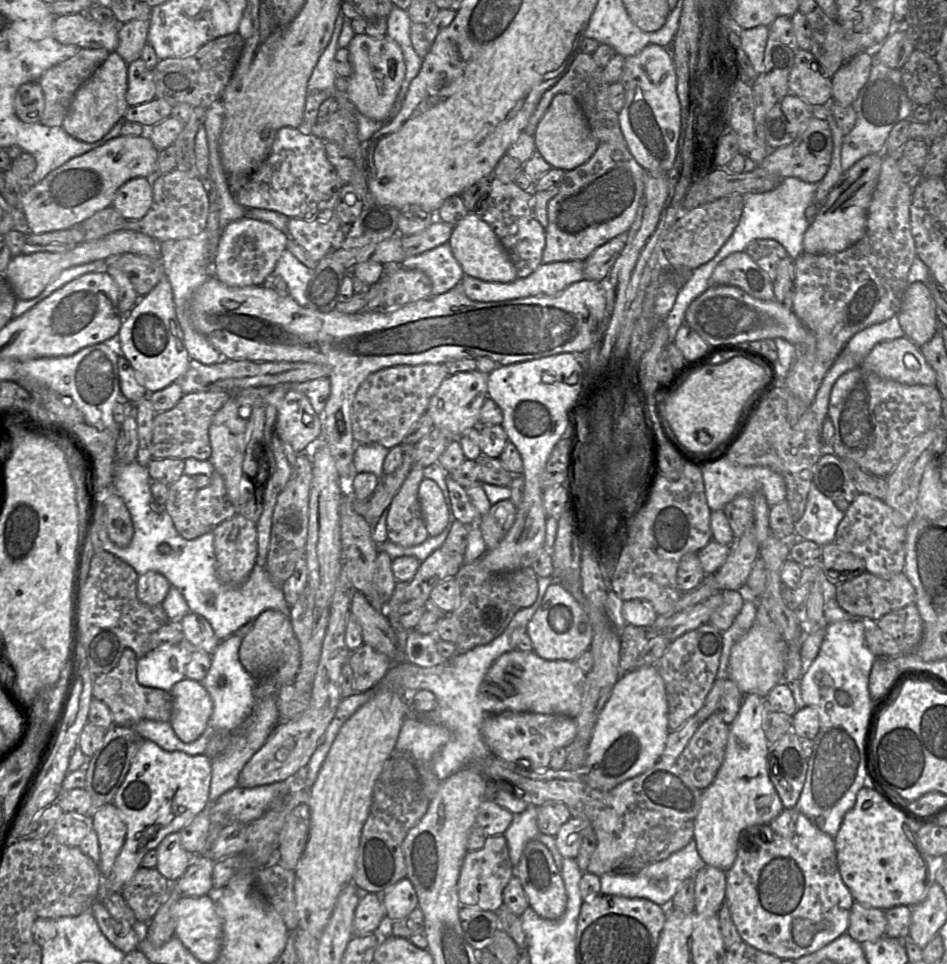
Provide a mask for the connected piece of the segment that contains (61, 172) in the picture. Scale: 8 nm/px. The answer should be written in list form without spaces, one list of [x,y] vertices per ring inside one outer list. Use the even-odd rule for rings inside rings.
[[[144,134],[137,137],[117,136],[52,170],[27,191],[18,194],[33,234],[68,229],[112,205],[118,188],[135,177],[153,178],[159,150]]]

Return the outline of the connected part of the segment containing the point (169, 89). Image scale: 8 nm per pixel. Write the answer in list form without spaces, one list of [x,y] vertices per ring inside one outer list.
[[[237,32],[208,42],[193,56],[160,60],[154,68],[156,98],[175,106],[188,103],[192,107],[208,108],[213,102],[221,101],[239,61],[245,41]]]

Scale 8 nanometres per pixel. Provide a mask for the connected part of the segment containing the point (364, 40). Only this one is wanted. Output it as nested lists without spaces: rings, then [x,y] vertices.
[[[355,34],[347,48],[352,65],[346,92],[348,100],[364,116],[373,120],[386,119],[395,103],[406,73],[400,46],[388,36],[372,38],[363,34]]]

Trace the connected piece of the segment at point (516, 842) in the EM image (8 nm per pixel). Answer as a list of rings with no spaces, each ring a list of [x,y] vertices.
[[[528,805],[523,812],[513,815],[509,827],[502,835],[507,841],[509,857],[515,874],[515,868],[520,861],[524,847],[530,840],[537,838],[540,832],[535,806]]]

